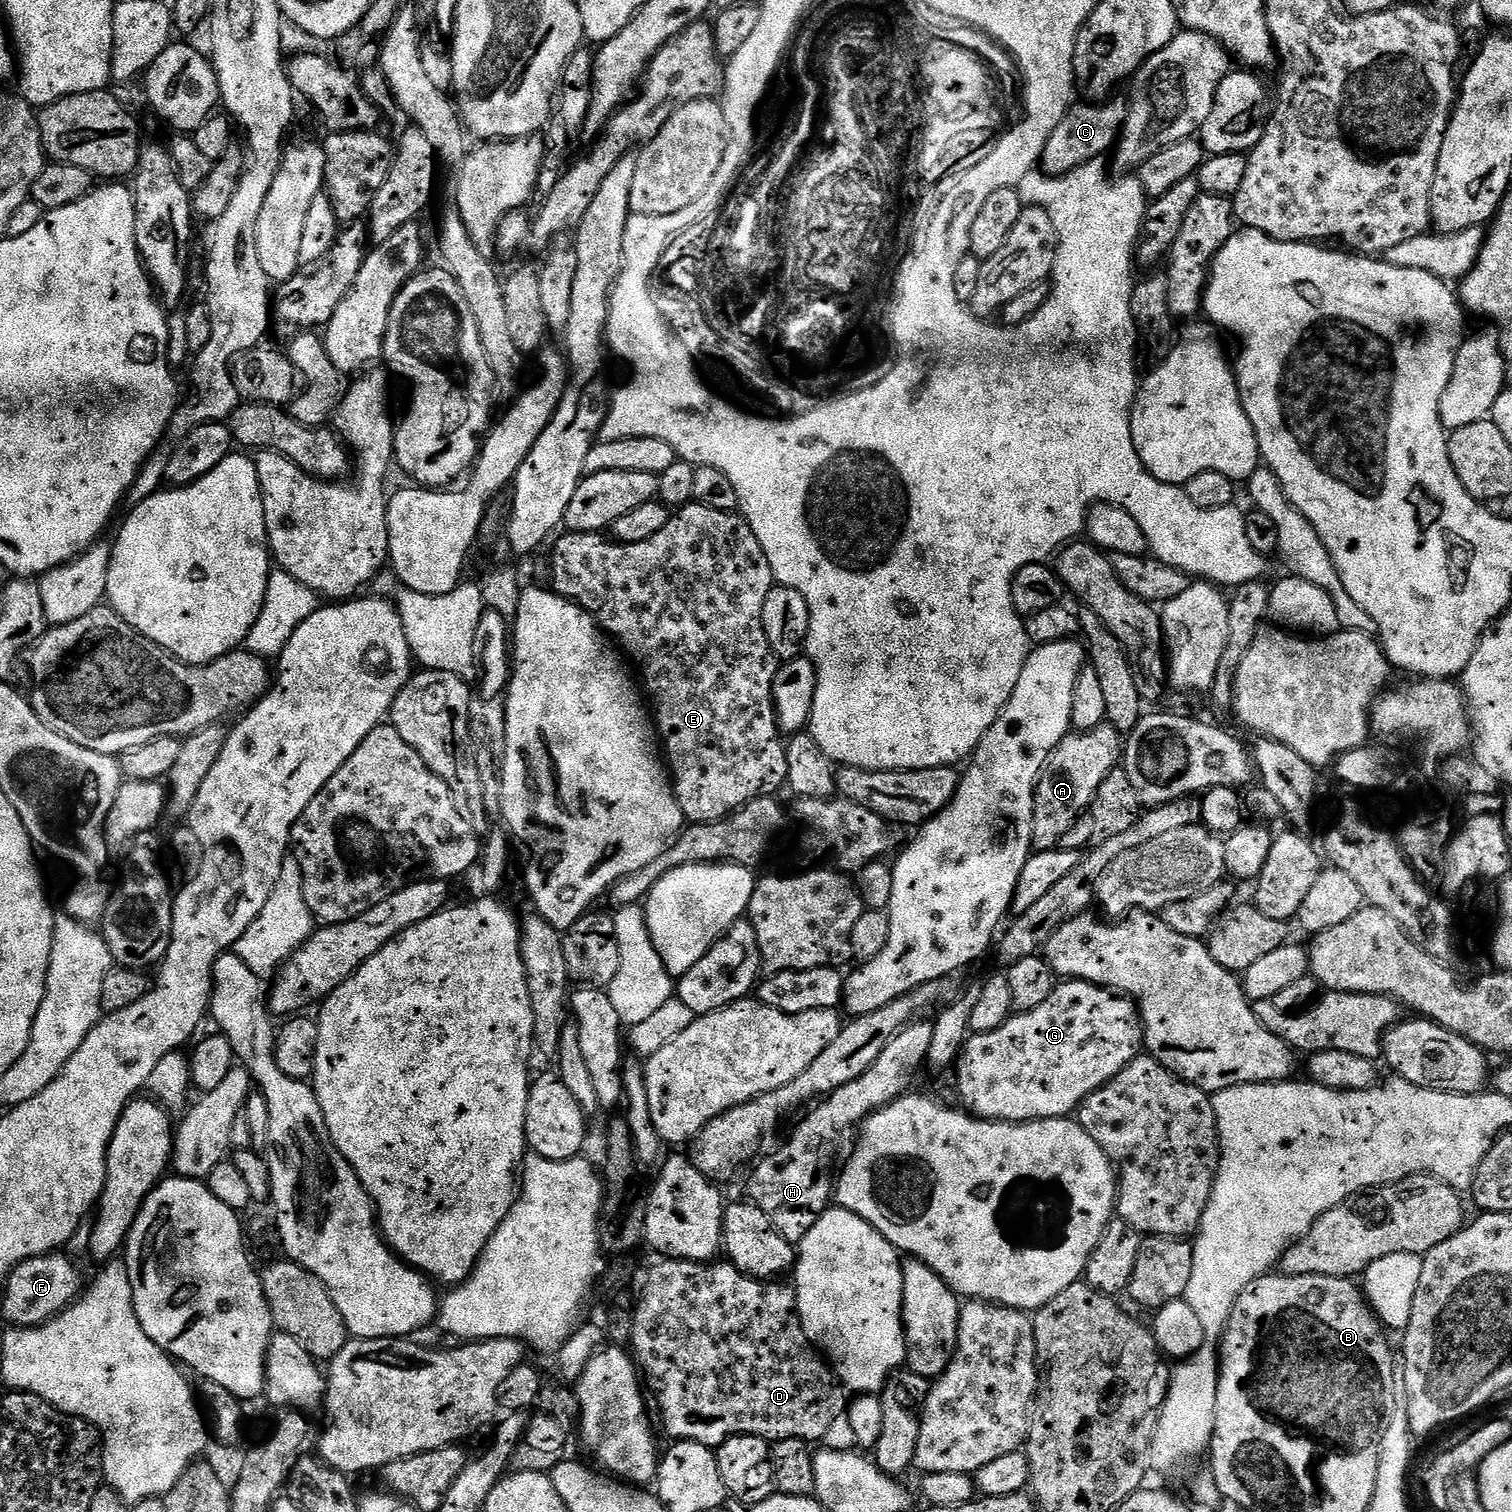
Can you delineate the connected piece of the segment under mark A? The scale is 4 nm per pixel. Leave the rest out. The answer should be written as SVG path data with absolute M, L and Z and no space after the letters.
M1105 722L1099 724L1097 728L1085 732L1069 731L1068 735L1062 738L1062 742L1058 742L1058 746L1044 763L1040 777L1036 779L1036 791L1032 793L1030 805L1032 810L1032 844L1041 849L1055 849L1060 836L1076 823L1078 817L1083 813L1080 811L1083 808L1085 811L1091 805L1098 786L1111 774L1112 769L1121 763L1121 760L1122 736L1115 724Z

